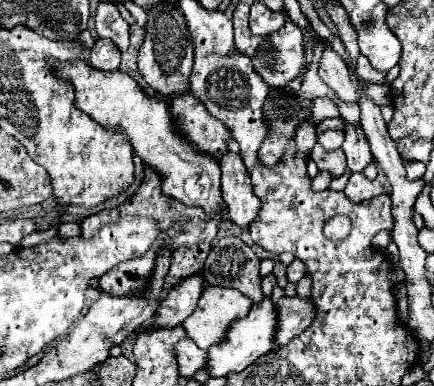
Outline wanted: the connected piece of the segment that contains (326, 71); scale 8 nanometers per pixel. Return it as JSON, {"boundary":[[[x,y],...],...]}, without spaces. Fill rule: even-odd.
{"boundary":[[[323,46],[323,56],[319,60],[319,76],[329,88],[335,90],[335,94],[343,102],[357,102],[357,92],[349,80],[347,66],[333,48]]]}

